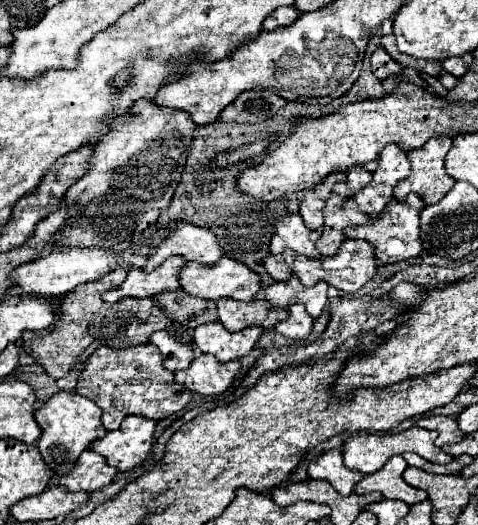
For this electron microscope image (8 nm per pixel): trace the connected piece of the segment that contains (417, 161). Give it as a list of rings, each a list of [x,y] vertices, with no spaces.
[[[442,135],[426,141],[424,147],[410,151],[408,159],[412,163],[412,173],[394,187],[394,197],[404,201],[410,193],[418,193],[424,197],[426,205],[438,203],[456,183],[444,169],[444,159],[450,147],[452,139]]]

